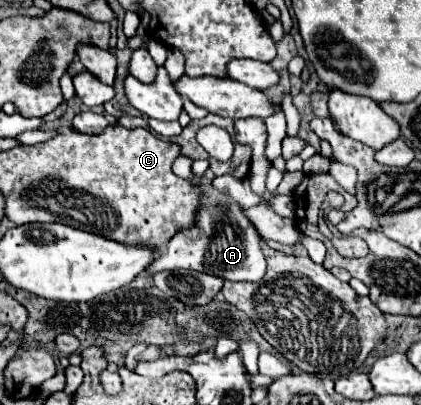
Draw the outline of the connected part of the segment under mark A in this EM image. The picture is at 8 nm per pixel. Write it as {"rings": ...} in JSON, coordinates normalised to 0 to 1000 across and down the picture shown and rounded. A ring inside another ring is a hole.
{"rings":[[[425,383],[411,402],[411,422],[425,437],[444,437],[458,457],[480,464],[482,501],[473,516],[473,536],[463,560],[439,565],[439,575],[420,575],[401,600],[392,625],[373,630],[368,644],[344,664],[354,679],[368,679],[378,669],[411,669],[411,664],[458,664],[501,674],[544,694],[615,694],[629,674],[629,635],[615,610],[615,575],[596,551],[577,536],[572,511],[549,496],[544,486],[515,477],[501,462],[501,444],[485,435],[468,435],[454,427],[454,393],[439,383]]]}

